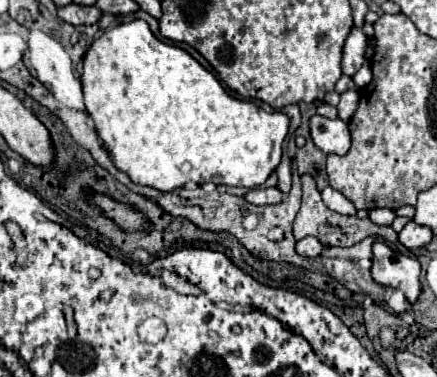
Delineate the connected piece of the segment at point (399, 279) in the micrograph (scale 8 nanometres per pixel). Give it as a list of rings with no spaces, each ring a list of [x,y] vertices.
[[[374,243],[372,247],[372,277],[376,283],[400,289],[408,303],[416,303],[420,295],[420,263],[414,257],[394,253],[386,243]]]

